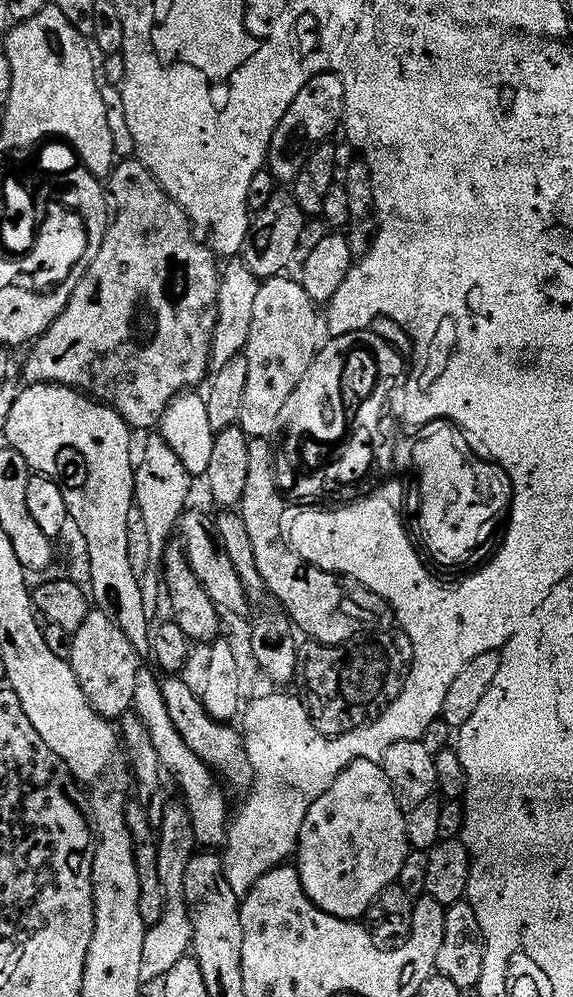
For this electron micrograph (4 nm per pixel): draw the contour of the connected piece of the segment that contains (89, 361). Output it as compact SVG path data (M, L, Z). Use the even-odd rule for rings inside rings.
M135 158L129 160L121 159L113 168L111 176L107 177L108 192L116 199L116 213L106 224L106 231L103 240L99 241L96 257L92 260L92 265L84 272L84 277L76 284L76 289L72 292L72 297L68 300L68 305L64 308L64 313L49 323L46 331L31 345L32 353L28 356L28 361L24 364L23 379L28 384L66 384L70 388L83 390L91 394L95 399L111 406L111 408L128 423L129 428L139 430L148 428L152 430L160 423L164 417L164 411L168 408L168 403L175 396L180 395L185 390L195 389L196 384L203 385L210 372L212 363L212 331L216 328L216 303L220 297L221 269L216 269L217 257L213 249L196 241L197 233L188 219L187 211L177 201L174 201L165 194L162 186L148 172L147 168Z

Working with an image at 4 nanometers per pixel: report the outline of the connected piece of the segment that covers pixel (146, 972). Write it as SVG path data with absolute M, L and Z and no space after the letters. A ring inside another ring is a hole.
M173 803L171 808L163 809L164 821L158 824L158 853L156 868L160 871L160 884L164 887L164 912L160 921L149 927L146 934L146 950L142 954L142 981L163 981L180 960L189 955L192 948L192 917L184 903L184 887L188 863L192 861L198 848L196 831L192 825L192 814L183 803Z

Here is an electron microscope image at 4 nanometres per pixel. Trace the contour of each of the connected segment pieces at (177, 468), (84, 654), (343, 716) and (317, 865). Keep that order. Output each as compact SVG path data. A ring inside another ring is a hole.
M158 432L151 433L146 444L142 460L137 463L135 474L136 498L134 504L140 508L148 531L148 542L150 544L150 557L148 566L141 573L141 590L143 606L150 612L156 611L161 605L164 592L164 556L168 549L168 538L172 532L175 533L179 525L180 517L183 516L186 502L194 484L194 478L189 475L187 468L182 464L180 457L165 442L163 436ZM148 576L154 578L152 586L154 590L148 590L142 586L148 586ZM152 594L152 598L148 598Z
M103 609L89 611L77 632L72 633L70 663L90 706L105 720L116 722L129 713L134 702L134 686L142 670L141 653L136 651L130 638L112 621Z
M403 630L373 632L355 640L347 640L345 644L301 643L296 654L296 671L299 683L304 683L304 688L308 691L308 713L311 714L316 729L323 736L335 738L363 725L369 718L381 715L404 689L404 683L412 673L412 661L415 658L410 638Z
M356 760L349 768L343 768L338 775L332 777L332 783L325 788L324 793L314 801L310 806L310 810L306 814L306 822L300 831L300 842L298 845L298 867L300 869L300 878L304 882L304 888L308 891L308 897L314 901L323 912L329 912L332 916L337 916L343 920L359 921L361 918L367 917L368 909L372 907L372 903L383 894L383 892L393 887L397 883L396 880L404 872L404 863L408 860L408 852L410 853L410 845L408 843L408 817L405 809L400 809L402 805L401 797L398 795L392 783L386 778L383 767L375 760Z

